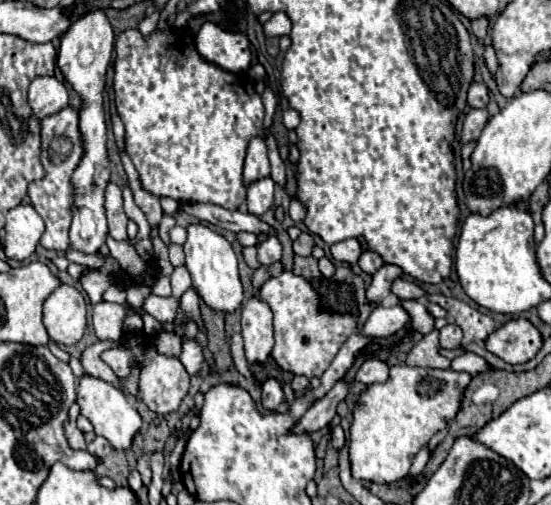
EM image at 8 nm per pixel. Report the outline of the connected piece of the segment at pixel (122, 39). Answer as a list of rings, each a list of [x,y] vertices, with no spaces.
[[[177,28],[153,30],[147,38],[139,30],[125,30],[115,40],[115,52],[115,106],[125,124],[127,154],[141,176],[143,188],[159,198],[175,198],[181,204],[203,202],[237,210],[247,196],[241,174],[247,144],[259,134],[265,112],[253,80],[203,60],[193,36]]]

